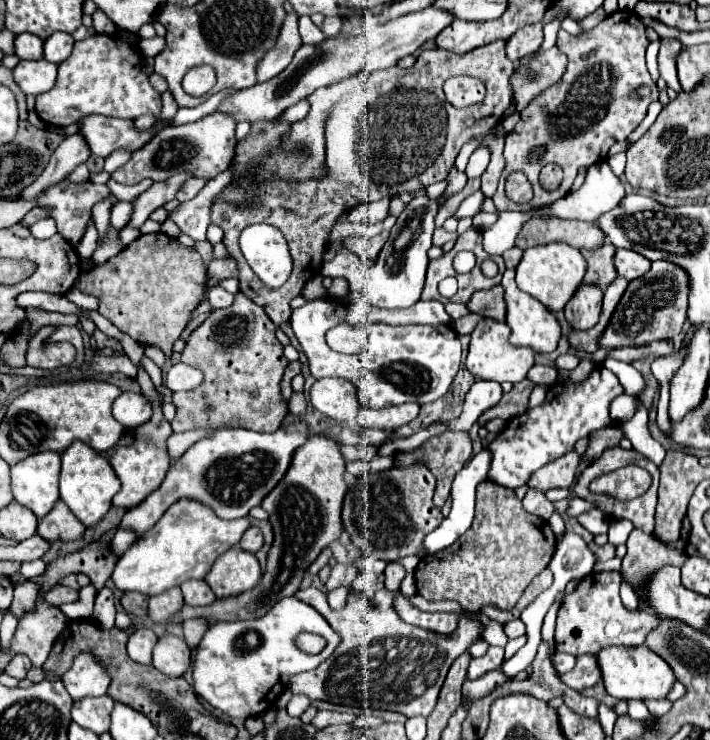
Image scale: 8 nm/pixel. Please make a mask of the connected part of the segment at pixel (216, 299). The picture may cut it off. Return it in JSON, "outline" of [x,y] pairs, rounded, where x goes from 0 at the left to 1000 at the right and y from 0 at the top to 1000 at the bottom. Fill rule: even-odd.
{"outline":[[[301,388],[301,393],[296,393],[293,407],[299,412],[299,418],[313,418],[313,415],[324,415],[330,407],[330,399],[324,399],[321,393],[315,393],[313,388]]]}

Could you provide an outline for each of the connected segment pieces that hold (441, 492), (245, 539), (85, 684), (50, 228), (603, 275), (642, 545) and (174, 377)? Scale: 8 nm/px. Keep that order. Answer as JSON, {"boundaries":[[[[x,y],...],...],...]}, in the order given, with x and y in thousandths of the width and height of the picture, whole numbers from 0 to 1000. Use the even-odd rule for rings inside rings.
{"boundaries":[[[[625,582],[620,588],[611,588],[606,591],[603,596],[597,596],[592,604],[586,604],[583,609],[558,609],[555,612],[555,628],[586,628],[586,626],[594,626],[600,628],[606,636],[611,636],[611,645],[617,650],[614,655],[614,666],[611,666],[611,682],[617,688],[623,688],[625,677],[631,674],[634,669],[634,655],[642,645],[642,639],[656,628],[656,623],[665,618],[665,596],[662,596],[662,588],[656,582]]],[[[352,712],[346,715],[346,720],[341,723],[341,731],[338,731],[338,739],[344,745],[352,745],[352,747],[361,747],[366,739],[369,739],[372,728],[369,728],[369,718],[363,712]]],[[[118,880],[104,891],[101,901],[87,912],[87,920],[93,923],[93,931],[101,945],[141,942],[149,939],[152,934],[155,912],[127,880]]],[[[65,293],[65,296],[56,296],[56,299],[51,299],[48,304],[42,304],[42,315],[45,315],[51,323],[68,323],[68,320],[79,318],[76,299],[73,299],[70,293]]],[[[851,328],[842,336],[817,339],[828,355],[823,382],[834,382],[834,385],[854,391],[865,380],[865,374],[870,372],[868,361],[865,361],[865,339],[868,339],[868,334],[862,328]]],[[[893,715],[887,720],[882,736],[885,747],[879,750],[873,772],[885,780],[887,788],[899,782],[899,777],[915,777],[915,772],[932,761],[952,761],[952,766],[958,766],[966,758],[966,747],[941,742],[921,723],[913,723],[901,715]]],[[[248,491],[234,504],[234,523],[239,528],[268,528],[285,518],[285,501],[265,496],[259,491]]]]}

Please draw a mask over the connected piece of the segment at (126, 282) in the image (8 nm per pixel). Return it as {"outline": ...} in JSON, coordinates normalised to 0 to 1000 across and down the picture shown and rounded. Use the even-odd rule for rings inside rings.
{"outline":[[[211,315],[194,320],[149,355],[135,358],[132,366],[113,372],[107,388],[115,396],[135,399],[141,404],[141,426],[163,439],[172,450],[180,450],[200,466],[223,466],[234,477],[234,482],[239,482],[245,461],[254,455],[270,420],[285,407],[285,393],[290,393],[290,358],[285,355],[279,339],[256,334],[248,323],[231,315]]]}

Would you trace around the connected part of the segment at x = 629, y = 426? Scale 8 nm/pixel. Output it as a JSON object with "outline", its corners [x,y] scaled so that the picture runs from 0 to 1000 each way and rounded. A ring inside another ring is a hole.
{"outline":[[[897,538],[897,542],[899,555],[896,555],[896,564],[876,574],[879,591],[887,593],[887,599],[890,599],[890,604],[896,609],[910,615],[918,626],[930,628],[935,623],[938,607],[924,593],[918,593],[918,588],[913,582],[913,555],[910,555],[910,550],[907,550],[900,538]]]}

